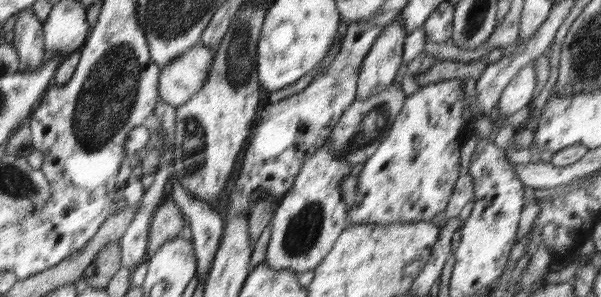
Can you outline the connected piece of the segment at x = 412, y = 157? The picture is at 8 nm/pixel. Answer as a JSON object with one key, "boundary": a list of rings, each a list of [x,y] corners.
{"boundary":[[[460,79],[438,81],[420,87],[417,92],[414,92],[414,94],[406,98],[400,113],[396,116],[394,123],[389,127],[386,137],[380,142],[379,147],[376,148],[376,151],[370,156],[370,159],[367,159],[363,164],[361,175],[359,175],[357,183],[356,202],[352,203],[352,208],[350,208],[350,212],[348,212],[347,219],[350,220],[350,225],[394,225],[394,223],[416,223],[416,221],[428,221],[428,223],[432,223],[434,217],[446,210],[448,201],[450,201],[450,197],[452,197],[456,180],[458,179],[458,175],[460,175],[460,149],[462,145],[464,145],[464,143],[460,141],[459,131],[465,122],[462,113],[464,113],[464,108],[468,103],[467,95],[462,95],[465,85],[464,80],[462,80],[462,82],[463,84],[461,84]]]}

